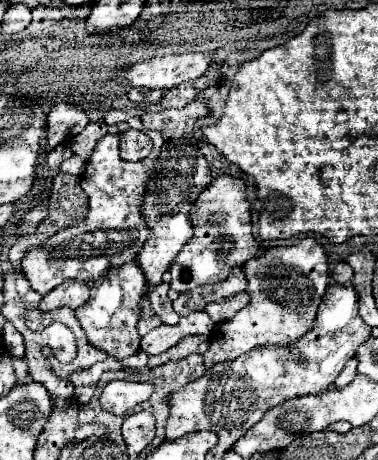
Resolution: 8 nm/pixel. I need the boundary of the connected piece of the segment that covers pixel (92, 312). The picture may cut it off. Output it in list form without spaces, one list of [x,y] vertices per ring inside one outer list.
[[[134,262],[122,264],[120,268],[110,268],[100,280],[92,282],[88,304],[76,310],[76,318],[82,324],[82,330],[88,336],[88,342],[106,354],[124,360],[140,350],[140,336],[136,330],[138,324],[138,302],[144,294],[146,278]]]

